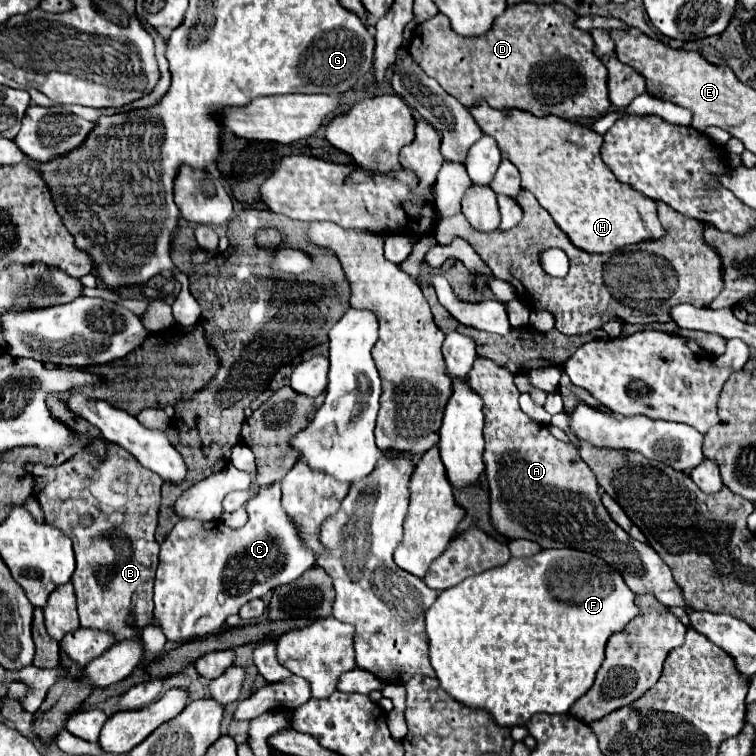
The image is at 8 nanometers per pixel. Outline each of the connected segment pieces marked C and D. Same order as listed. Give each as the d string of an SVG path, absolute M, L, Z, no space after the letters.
M280 480L272 482L258 490L257 497L246 504L248 522L242 528L228 528L220 520L202 522L202 520L180 520L168 538L160 546L160 564L156 572L156 584L154 584L154 618L160 622L164 634L168 640L192 640L202 638L214 632L220 632L226 616L238 614L240 606L262 598L270 590L282 584L290 584L292 580L300 578L308 568L314 566L316 556L304 548L304 542L300 540L300 534L296 532L296 524L292 524L292 518L284 512L280 498Z
M520 2L516 6L508 6L484 36L464 38L452 32L452 26L444 14L436 14L428 22L422 22L414 28L408 48L422 70L438 80L438 84L442 84L444 90L458 98L466 108L472 108L478 102L486 102L488 106L504 112L516 108L534 116L554 114L564 120L602 118L612 106L606 88L608 74L600 58L594 54L594 40L590 32L574 26L576 18L578 14L574 14L564 4L538 6Z

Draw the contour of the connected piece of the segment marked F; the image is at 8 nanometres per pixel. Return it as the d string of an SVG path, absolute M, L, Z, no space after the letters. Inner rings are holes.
M548 548L536 556L510 558L504 566L440 592L426 612L426 632L436 676L452 698L470 708L488 710L500 726L522 726L538 712L566 714L592 686L608 638L640 614L621 574L600 556L574 548Z

